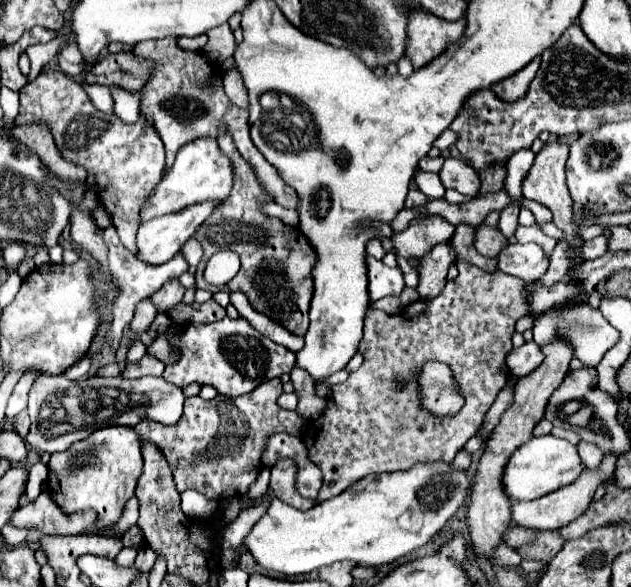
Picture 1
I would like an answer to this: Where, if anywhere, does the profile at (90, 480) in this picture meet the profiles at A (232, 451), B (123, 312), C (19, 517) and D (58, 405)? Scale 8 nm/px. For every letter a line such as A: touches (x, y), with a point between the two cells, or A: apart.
A: touches (136, 431)
B: apart
C: touches (72, 513)
D: touches (90, 434)

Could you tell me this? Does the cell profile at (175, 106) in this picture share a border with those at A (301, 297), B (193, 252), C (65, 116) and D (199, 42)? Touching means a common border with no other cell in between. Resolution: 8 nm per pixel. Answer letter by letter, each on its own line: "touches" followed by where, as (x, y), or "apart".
A: touches (245, 160)
B: apart
C: touches (158, 135)
D: touches (185, 49)

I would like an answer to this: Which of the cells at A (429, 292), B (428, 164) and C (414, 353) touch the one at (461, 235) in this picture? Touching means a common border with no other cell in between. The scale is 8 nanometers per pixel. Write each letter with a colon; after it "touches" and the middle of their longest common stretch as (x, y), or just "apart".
A: touches (452, 251)
B: apart
C: touches (477, 266)

